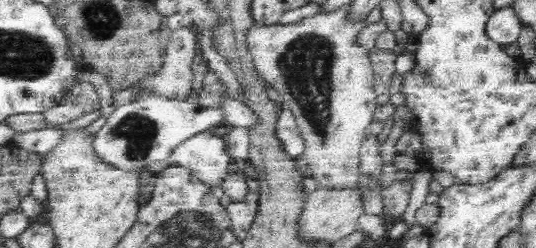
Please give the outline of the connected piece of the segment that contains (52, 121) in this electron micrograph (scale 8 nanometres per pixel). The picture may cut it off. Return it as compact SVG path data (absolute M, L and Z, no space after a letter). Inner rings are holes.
M80 81L71 87L70 95L66 95L62 105L45 111L44 117L47 125L61 125L69 123L81 115L100 109L96 91L92 83Z

